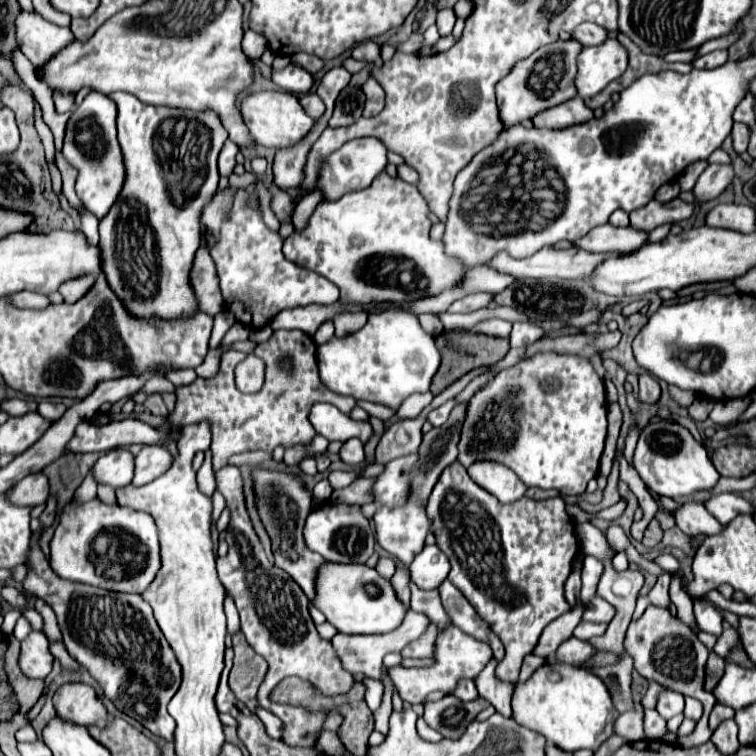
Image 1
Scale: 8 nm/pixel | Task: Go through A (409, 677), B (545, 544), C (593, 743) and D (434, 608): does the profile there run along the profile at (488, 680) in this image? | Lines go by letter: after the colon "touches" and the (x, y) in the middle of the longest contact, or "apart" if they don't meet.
A: touches (483, 667)
B: touches (498, 677)
C: touches (510, 701)
D: apart

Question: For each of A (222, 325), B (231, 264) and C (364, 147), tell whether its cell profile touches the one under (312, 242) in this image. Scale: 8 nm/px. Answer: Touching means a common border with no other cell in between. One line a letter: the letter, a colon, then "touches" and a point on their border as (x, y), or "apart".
A: apart
B: touches (310, 270)
C: touches (356, 190)

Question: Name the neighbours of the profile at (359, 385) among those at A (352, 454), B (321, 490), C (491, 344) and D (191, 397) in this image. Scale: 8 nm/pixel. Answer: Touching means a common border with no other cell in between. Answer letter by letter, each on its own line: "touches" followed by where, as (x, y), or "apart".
A: apart
B: apart
C: touches (439, 363)
D: touches (325, 383)

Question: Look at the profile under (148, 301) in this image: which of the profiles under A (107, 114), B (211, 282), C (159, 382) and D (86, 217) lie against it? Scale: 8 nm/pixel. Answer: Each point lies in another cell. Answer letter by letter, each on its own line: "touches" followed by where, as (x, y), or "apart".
A: touches (121, 156)
B: touches (189, 278)
C: apart
D: touches (98, 231)

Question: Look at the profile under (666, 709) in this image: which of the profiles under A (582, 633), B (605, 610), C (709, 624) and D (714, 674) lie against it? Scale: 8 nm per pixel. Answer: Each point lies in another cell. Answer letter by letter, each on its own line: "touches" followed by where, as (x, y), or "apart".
A: apart
B: apart
C: apart
D: apart

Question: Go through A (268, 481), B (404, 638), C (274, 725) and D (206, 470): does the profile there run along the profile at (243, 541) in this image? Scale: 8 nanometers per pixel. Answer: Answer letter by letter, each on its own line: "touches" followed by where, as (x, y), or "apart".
A: touches (293, 580)
B: touches (339, 660)
C: touches (276, 715)
D: touches (215, 481)

